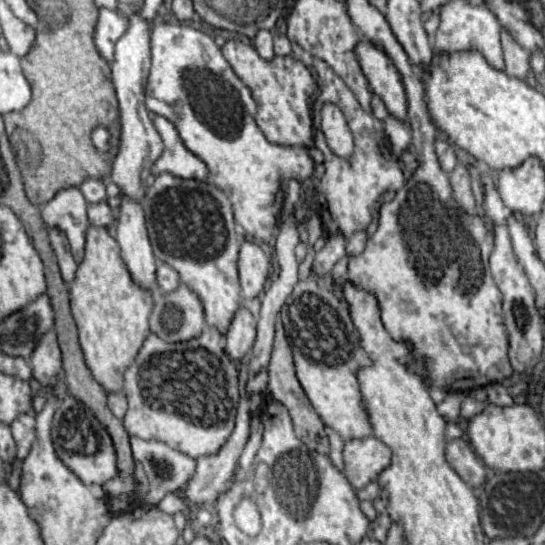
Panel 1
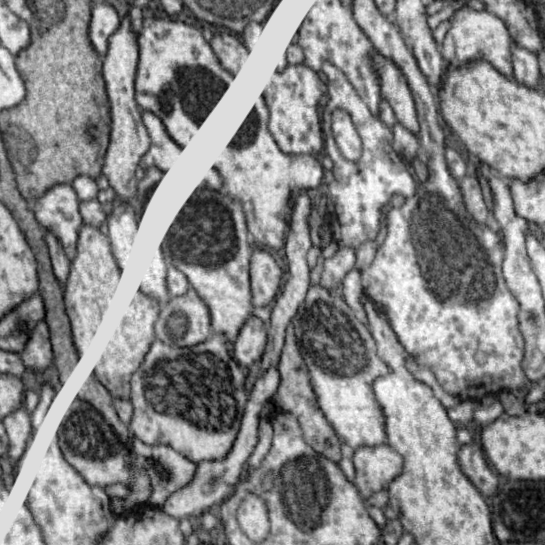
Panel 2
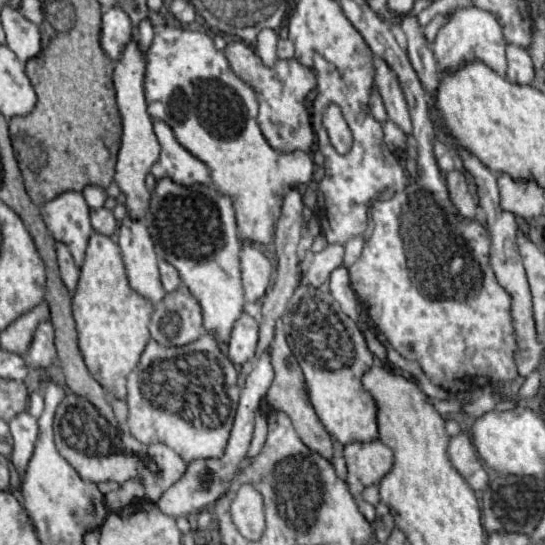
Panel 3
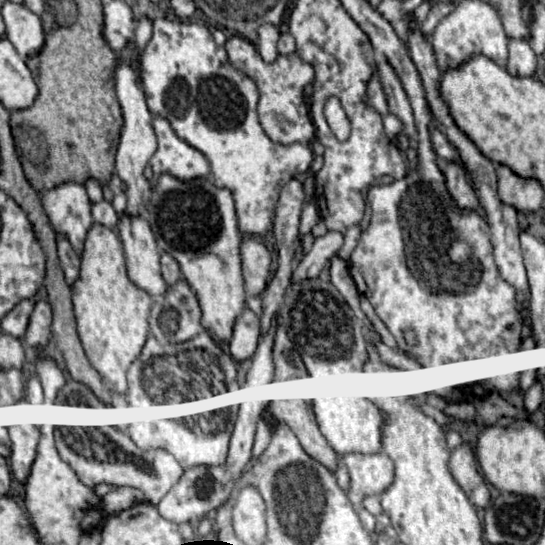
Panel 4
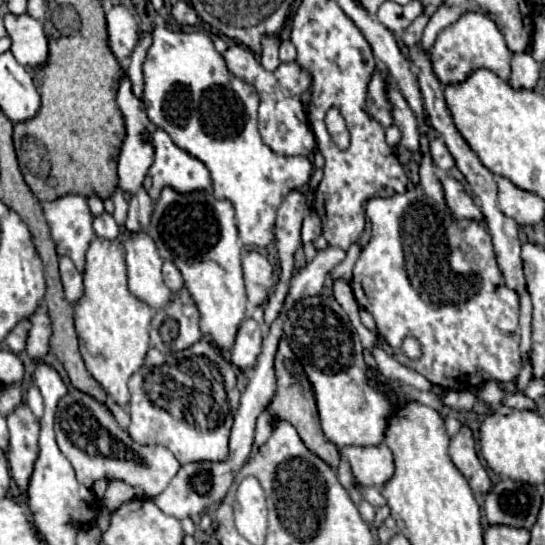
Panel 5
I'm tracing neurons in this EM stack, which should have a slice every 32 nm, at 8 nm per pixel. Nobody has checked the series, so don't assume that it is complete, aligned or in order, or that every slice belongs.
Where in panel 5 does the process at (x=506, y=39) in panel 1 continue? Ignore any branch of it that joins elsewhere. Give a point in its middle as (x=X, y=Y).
(x=525, y=73)

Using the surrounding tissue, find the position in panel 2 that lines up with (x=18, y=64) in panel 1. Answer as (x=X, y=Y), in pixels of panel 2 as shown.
(x=10, y=59)

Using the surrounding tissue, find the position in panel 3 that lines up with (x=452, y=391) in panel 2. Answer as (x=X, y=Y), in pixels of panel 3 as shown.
(x=440, y=384)

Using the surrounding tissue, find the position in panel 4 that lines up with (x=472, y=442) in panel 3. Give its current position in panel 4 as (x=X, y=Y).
(x=473, y=456)

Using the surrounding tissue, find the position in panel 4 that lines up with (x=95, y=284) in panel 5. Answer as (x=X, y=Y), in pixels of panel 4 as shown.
(x=94, y=271)

